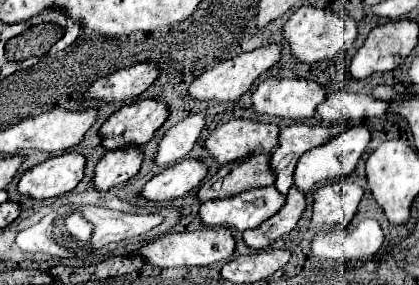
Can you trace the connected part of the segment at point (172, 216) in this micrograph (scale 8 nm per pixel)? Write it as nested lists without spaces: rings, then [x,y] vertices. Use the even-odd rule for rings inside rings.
[[[165,207],[161,209],[161,213],[164,216],[164,221],[159,226],[153,228],[146,234],[142,235],[142,240],[152,240],[158,237],[157,235],[163,234],[169,231],[180,220],[181,212],[175,208]]]

